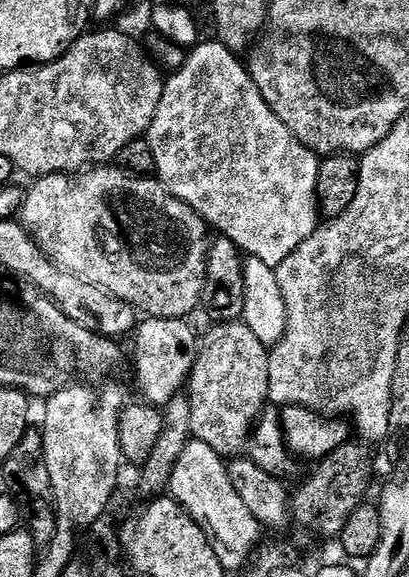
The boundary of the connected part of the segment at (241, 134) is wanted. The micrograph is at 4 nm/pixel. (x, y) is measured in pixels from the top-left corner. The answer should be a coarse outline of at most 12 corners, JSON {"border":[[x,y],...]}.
{"border":[[196,44],[155,175],[275,269],[321,223],[320,160],[237,53]]}

